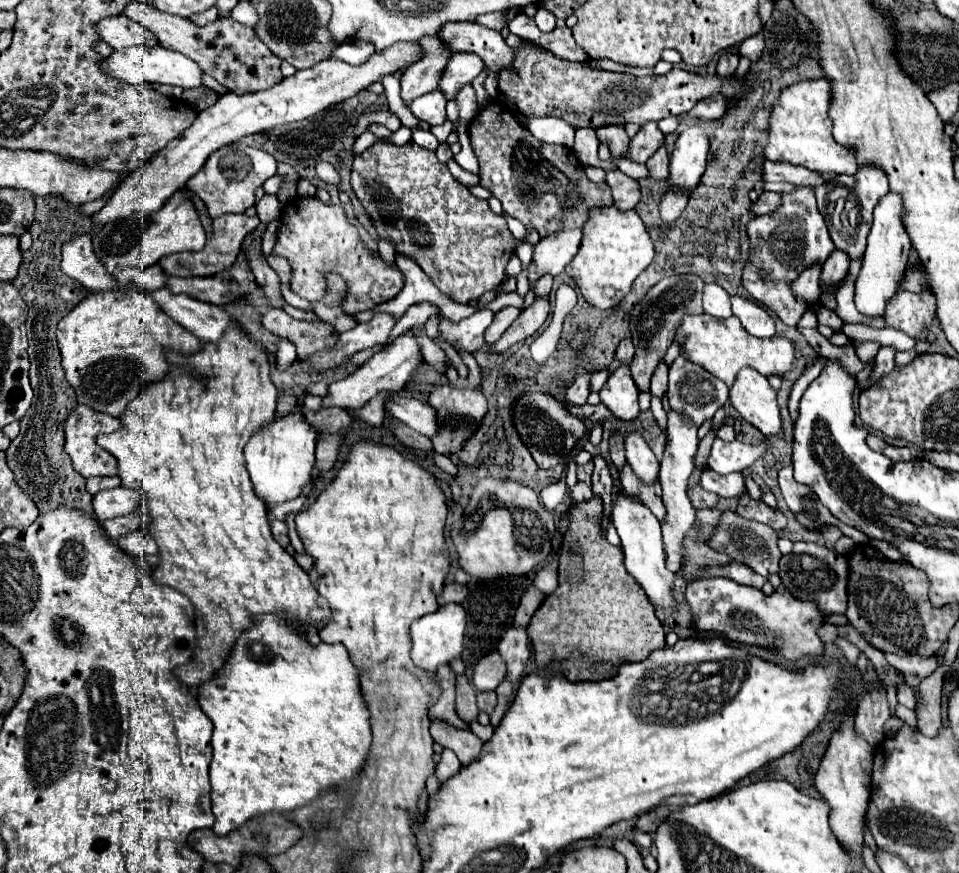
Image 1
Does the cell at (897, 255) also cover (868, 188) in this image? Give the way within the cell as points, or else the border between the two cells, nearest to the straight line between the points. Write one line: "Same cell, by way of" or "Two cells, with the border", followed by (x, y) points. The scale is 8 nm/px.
Two cells, with the border (862, 259), (866, 250), (870, 225), (872, 225), (874, 220), (874, 209), (882, 200), (882, 197), (885, 197), (890, 191)

